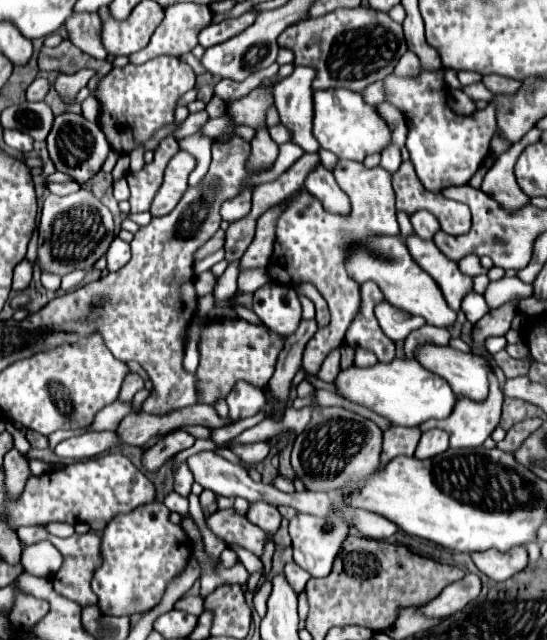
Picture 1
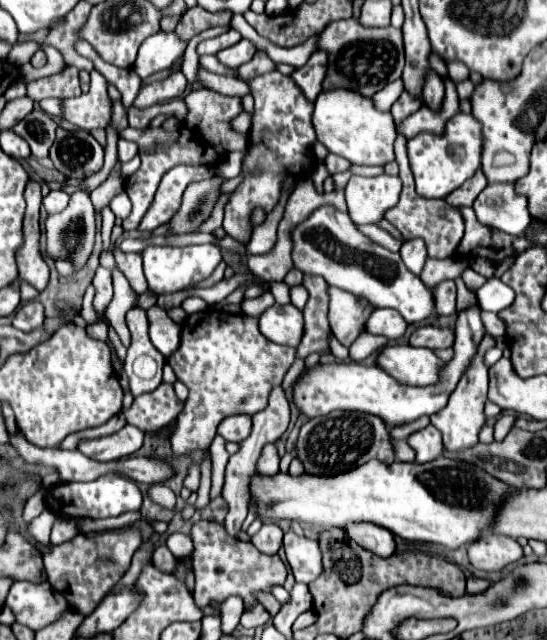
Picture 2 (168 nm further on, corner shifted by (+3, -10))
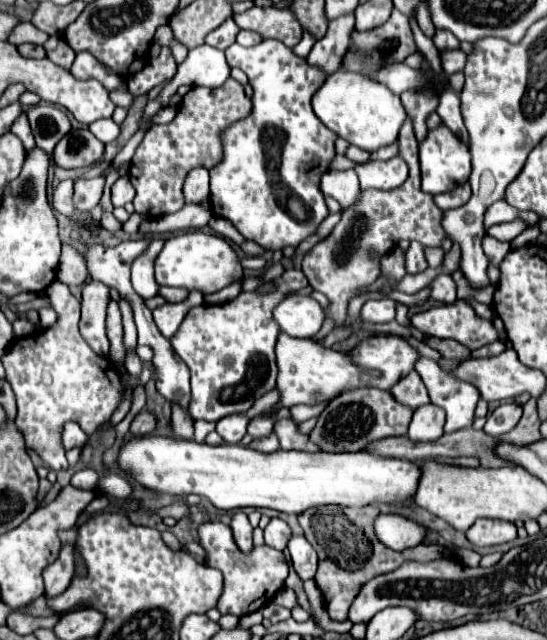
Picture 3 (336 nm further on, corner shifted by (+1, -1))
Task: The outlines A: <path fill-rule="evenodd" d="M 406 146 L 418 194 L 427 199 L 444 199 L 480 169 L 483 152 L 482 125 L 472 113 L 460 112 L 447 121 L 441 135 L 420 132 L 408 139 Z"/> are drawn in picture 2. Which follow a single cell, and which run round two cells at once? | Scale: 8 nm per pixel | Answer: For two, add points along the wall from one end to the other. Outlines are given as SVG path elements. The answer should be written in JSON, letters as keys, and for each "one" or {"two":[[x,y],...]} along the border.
{"A":"one"}

